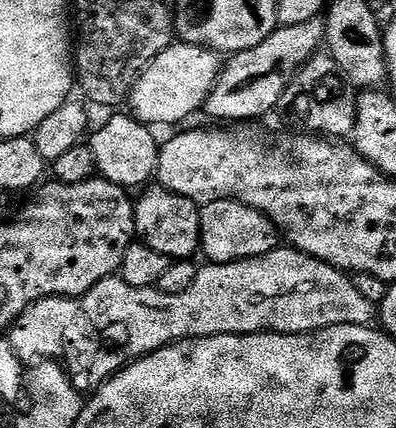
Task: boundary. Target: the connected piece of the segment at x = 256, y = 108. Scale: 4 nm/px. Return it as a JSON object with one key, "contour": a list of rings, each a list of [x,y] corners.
{"contour":[[[317,18],[298,26],[280,26],[258,46],[229,55],[220,69],[214,90],[204,103],[203,115],[212,120],[256,120],[275,109],[286,86],[302,71],[325,43],[324,22]]]}

